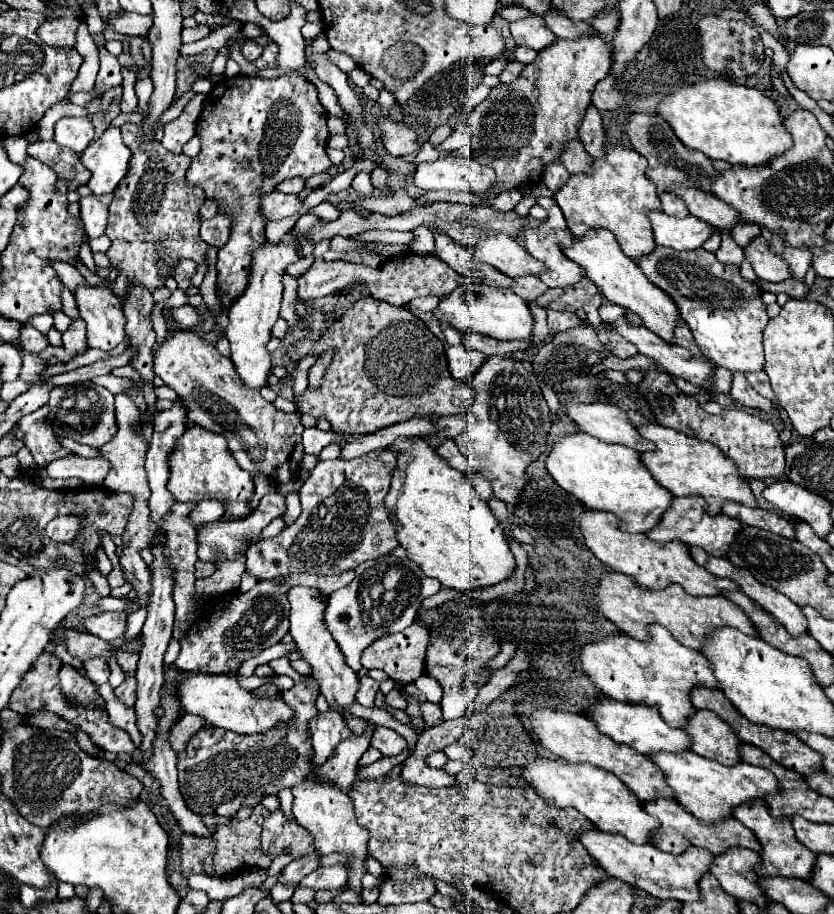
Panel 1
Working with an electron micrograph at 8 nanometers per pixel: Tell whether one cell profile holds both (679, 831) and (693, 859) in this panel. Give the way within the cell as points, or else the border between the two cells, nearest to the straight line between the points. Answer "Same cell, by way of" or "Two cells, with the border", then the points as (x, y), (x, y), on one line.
Two cells, with the border (652, 843), (661, 851), (671, 852), (673, 855), (683, 854), (685, 851), (688, 851), (688, 848), (695, 846), (709, 850), (715, 856)

